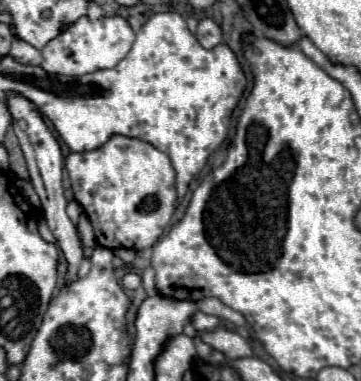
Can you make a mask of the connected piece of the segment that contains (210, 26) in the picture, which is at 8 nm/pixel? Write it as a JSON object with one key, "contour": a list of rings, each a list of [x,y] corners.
{"contour":[[[202,19],[198,23],[196,39],[200,41],[202,47],[212,49],[212,47],[216,47],[216,45],[222,43],[222,31],[220,31],[220,27],[218,27],[218,23],[214,19]]]}

